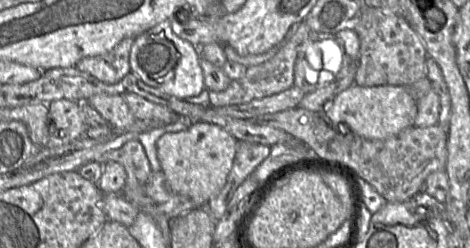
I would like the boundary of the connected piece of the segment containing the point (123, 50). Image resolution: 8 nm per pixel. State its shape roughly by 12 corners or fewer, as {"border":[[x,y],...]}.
{"border":[[134,37],[110,52],[85,57],[75,67],[105,84],[131,72]]}

